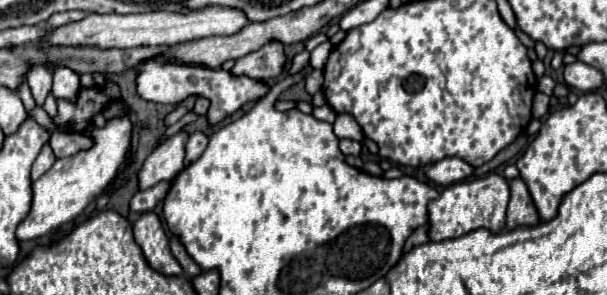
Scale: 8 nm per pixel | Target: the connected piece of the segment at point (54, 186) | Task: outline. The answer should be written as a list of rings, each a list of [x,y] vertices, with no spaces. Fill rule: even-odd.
[[[127,117],[111,119],[107,123],[107,127],[93,127],[93,131],[89,131],[87,135],[91,135],[95,139],[95,145],[89,151],[81,151],[77,155],[57,159],[55,165],[41,179],[37,179],[31,185],[33,203],[31,203],[27,217],[17,227],[19,241],[37,239],[37,237],[57,229],[59,225],[75,219],[113,181],[119,165],[125,159],[129,145],[131,145],[131,121]]]

